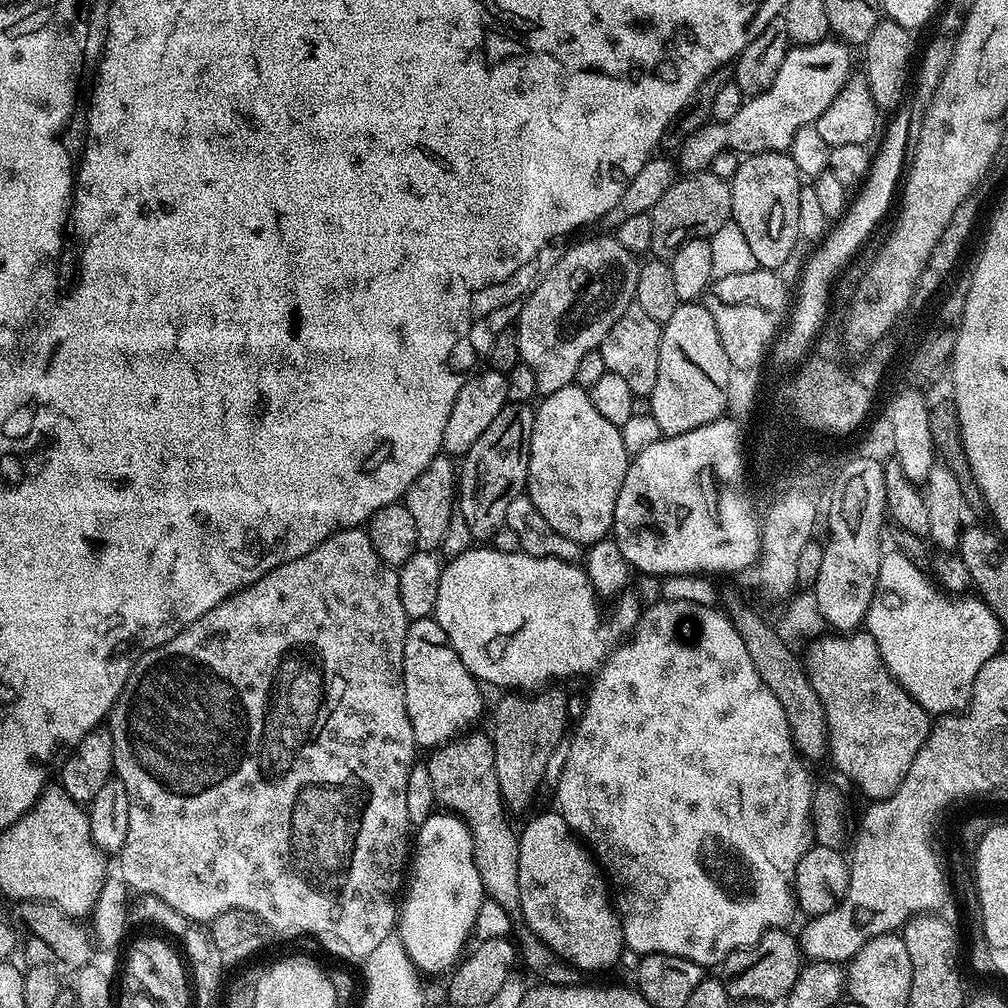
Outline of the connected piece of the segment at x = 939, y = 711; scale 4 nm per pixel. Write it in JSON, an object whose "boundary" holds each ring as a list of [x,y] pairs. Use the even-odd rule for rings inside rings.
{"boundary":[[[885,551],[882,586],[872,595],[862,624],[876,639],[888,673],[903,686],[910,698],[914,698],[914,702],[918,702],[918,706],[939,718],[967,708],[978,670],[1001,651],[1002,629],[998,618],[983,600],[953,598],[924,575],[925,569],[914,566],[906,554]]]}

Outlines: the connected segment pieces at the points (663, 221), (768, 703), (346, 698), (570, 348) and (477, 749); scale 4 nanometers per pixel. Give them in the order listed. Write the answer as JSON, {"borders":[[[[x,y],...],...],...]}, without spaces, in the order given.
{"borders":[[[[710,170],[695,174],[684,174],[673,179],[671,186],[658,198],[650,213],[654,222],[654,238],[652,239],[651,255],[665,262],[687,240],[703,240],[710,238],[722,226],[732,220],[732,186],[731,183],[718,178]]],[[[663,598],[657,599],[657,604],[652,604],[643,609],[640,614],[640,621],[637,622],[635,628],[631,629],[628,641],[624,645],[621,643],[609,655],[608,659],[600,665],[595,673],[596,681],[592,684],[592,689],[588,692],[588,701],[584,704],[584,713],[580,716],[580,721],[575,721],[574,731],[571,733],[570,739],[567,741],[568,753],[564,756],[564,769],[560,772],[560,781],[556,784],[556,804],[561,818],[568,824],[569,829],[581,841],[586,842],[587,847],[594,853],[595,859],[602,865],[603,871],[606,873],[607,879],[610,881],[611,887],[620,891],[620,904],[618,900],[618,915],[620,925],[624,931],[624,943],[627,951],[637,954],[647,954],[650,952],[664,952],[667,956],[677,956],[678,958],[686,958],[695,964],[703,964],[705,966],[719,966],[724,963],[726,957],[734,950],[750,946],[754,942],[758,942],[758,938],[762,938],[762,934],[766,934],[772,928],[784,928],[787,920],[791,918],[792,912],[796,908],[796,897],[794,895],[794,885],[796,883],[796,867],[802,858],[802,854],[806,854],[806,850],[811,848],[814,843],[812,834],[812,793],[814,791],[814,779],[808,773],[809,765],[805,763],[799,752],[796,751],[796,743],[792,741],[790,734],[790,726],[786,722],[786,713],[782,708],[778,698],[771,693],[762,682],[758,672],[751,662],[749,651],[742,642],[742,638],[738,636],[738,631],[732,625],[729,617],[723,612],[715,612],[715,607],[706,605],[698,605],[690,601],[672,601]]],[[[363,527],[341,528],[330,538],[326,538],[317,548],[310,550],[310,554],[302,554],[302,558],[294,558],[294,562],[286,562],[274,570],[270,570],[258,582],[249,588],[236,592],[230,598],[218,602],[214,610],[206,610],[202,618],[198,618],[189,628],[184,628],[170,642],[158,646],[149,652],[143,652],[136,660],[132,672],[128,676],[126,686],[120,691],[119,698],[114,702],[110,713],[110,727],[114,738],[114,776],[126,786],[126,794],[130,794],[130,826],[126,830],[126,842],[118,853],[120,869],[118,875],[125,881],[133,893],[162,898],[162,902],[174,906],[178,914],[197,922],[209,922],[218,914],[230,910],[236,904],[242,903],[246,908],[255,909],[263,913],[272,925],[286,932],[302,932],[304,929],[317,932],[319,947],[326,952],[335,949],[341,952],[341,961],[353,962],[360,955],[372,958],[385,946],[392,927],[398,924],[398,908],[396,912],[396,891],[401,891],[406,880],[406,861],[410,856],[410,825],[406,812],[407,780],[410,778],[413,765],[417,763],[416,752],[418,745],[414,738],[414,730],[410,726],[410,718],[406,714],[404,701],[404,671],[402,670],[402,650],[406,646],[406,630],[410,619],[403,609],[400,597],[399,578],[389,565],[380,559],[374,550],[367,531]]],[[[615,235],[596,236],[593,240],[584,240],[576,244],[568,253],[557,259],[556,265],[541,276],[536,287],[528,293],[526,299],[519,305],[520,321],[514,324],[520,359],[523,364],[534,370],[536,391],[541,397],[554,394],[554,390],[562,390],[562,386],[573,383],[576,379],[578,362],[586,354],[597,351],[600,344],[610,334],[610,326],[622,318],[627,308],[633,307],[638,286],[638,274],[641,261],[633,252],[626,250],[617,242]]],[[[476,732],[473,736],[469,734],[461,735],[459,738],[440,745],[431,753],[432,756],[426,760],[426,765],[430,774],[430,784],[433,786],[433,798],[441,809],[447,810],[453,816],[463,820],[472,836],[472,853],[474,862],[478,868],[478,874],[482,880],[482,886],[487,899],[503,905],[504,896],[507,898],[519,897],[520,887],[518,886],[518,839],[517,829],[512,829],[510,813],[504,806],[504,799],[498,786],[498,774],[494,766],[494,746],[487,735]]]]}

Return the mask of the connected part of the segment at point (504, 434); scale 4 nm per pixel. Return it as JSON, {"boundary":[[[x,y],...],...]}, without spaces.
{"boundary":[[[508,402],[494,422],[462,457],[458,468],[458,510],[466,518],[473,541],[488,542],[504,527],[506,510],[518,498],[528,483],[530,438],[536,413],[531,403]]]}

